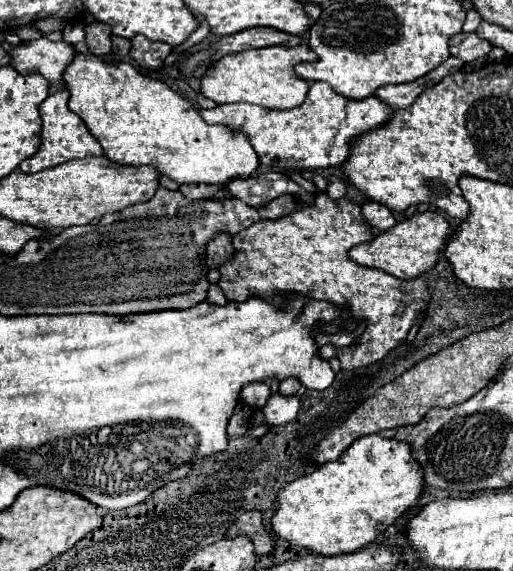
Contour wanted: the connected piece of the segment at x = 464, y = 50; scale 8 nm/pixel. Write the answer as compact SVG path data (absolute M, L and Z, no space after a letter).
M461 33L455 39L451 39L451 55L459 57L467 63L475 61L479 57L487 57L487 53L491 49L493 49L493 45L475 33Z

